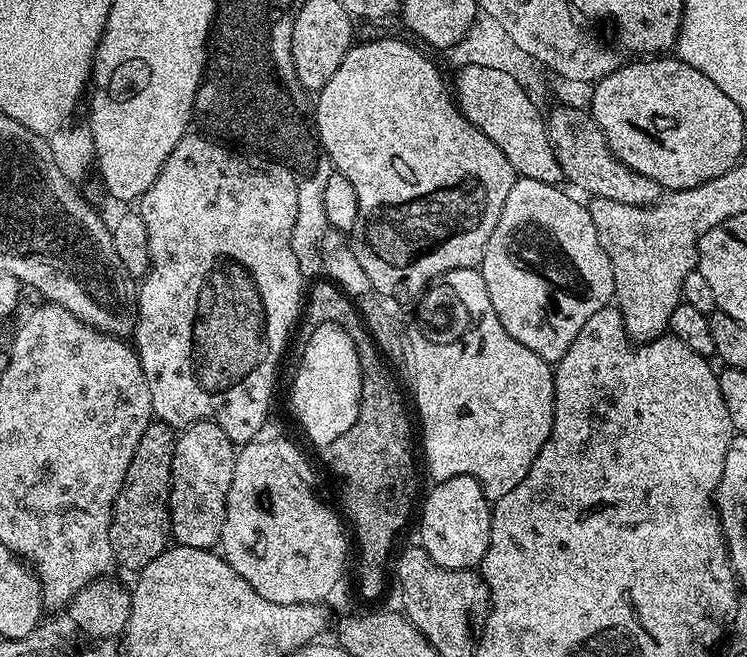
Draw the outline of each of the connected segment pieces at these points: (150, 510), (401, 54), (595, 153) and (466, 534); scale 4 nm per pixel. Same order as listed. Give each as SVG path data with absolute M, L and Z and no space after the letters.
M153 422L146 426L146 430L142 430L138 450L134 450L134 458L130 458L130 470L126 470L122 490L118 490L118 498L112 507L112 559L131 574L139 574L170 544L172 523L168 495L172 485L172 459L177 435L177 429L163 422Z
M368 40L365 44L360 42L353 43L349 48L346 58L342 58L342 66L338 66L338 70L334 70L334 74L330 74L330 82L326 82L326 86L320 89L316 100L316 120L314 119L314 129L316 135L319 136L319 142L321 147L324 148L325 154L331 160L331 164L335 171L340 172L350 182L350 186L354 186L354 191L358 194L358 222L354 222L350 233L350 241L353 251L356 252L358 262L361 263L362 269L366 272L366 277L371 284L371 291L379 294L381 297L389 298L393 296L394 299L400 300L403 296L413 296L413 298L419 297L421 293L425 291L433 282L438 279L439 276L444 276L450 270L458 270L459 268L475 268L481 262L484 257L484 251L486 250L486 242L490 242L490 234L494 234L494 226L498 226L498 214L502 214L502 206L506 202L507 196L510 194L510 186L514 186L514 182L517 180L517 174L510 166L510 162L506 158L506 154L502 154L502 150L498 150L498 146L494 146L494 142L490 142L490 138L486 138L486 134L482 134L482 130L478 130L478 126L474 126L466 119L464 115L460 113L460 109L456 106L453 93L444 85L444 80L440 77L440 72L415 48L415 43L407 44L404 40Z
M556 106L552 113L547 113L546 123L552 149L556 151L558 164L562 166L567 183L570 182L574 187L589 192L589 197L610 198L610 202L622 202L626 206L646 208L660 199L660 184L630 170L621 160L617 160L602 130L587 111Z
M459 476L446 478L431 485L428 497L424 500L424 509L420 512L420 540L419 547L426 550L426 554L438 566L443 568L475 569L488 549L490 542L490 522L492 521L492 504L482 486L474 478Z

